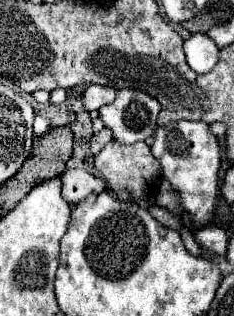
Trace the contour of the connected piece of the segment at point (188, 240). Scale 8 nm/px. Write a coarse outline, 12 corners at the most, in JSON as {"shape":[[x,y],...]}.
{"shape":[[181,220],[180,235],[186,249],[194,256],[202,256],[193,233]]}

